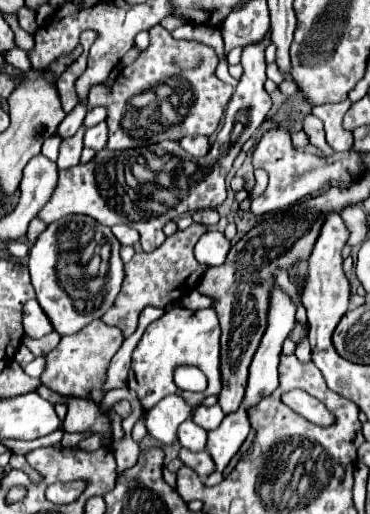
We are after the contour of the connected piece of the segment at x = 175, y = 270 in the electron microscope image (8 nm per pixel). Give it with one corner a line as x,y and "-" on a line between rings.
193,224
187,230
177,230
173,236
169,236
157,250
153,252
139,252
131,258
131,262
125,264
125,280
121,286
121,292
117,294
113,306
101,316
101,320
107,326
117,326
123,330
125,336
129,336
135,328
137,328
137,318
139,312
145,306
159,306
165,308
173,296
175,290
179,292
179,286
189,278
189,274
195,268
201,268
199,276
205,272
207,266
201,266
195,256
193,256
193,246
199,240
199,236
205,232
207,228
203,224

